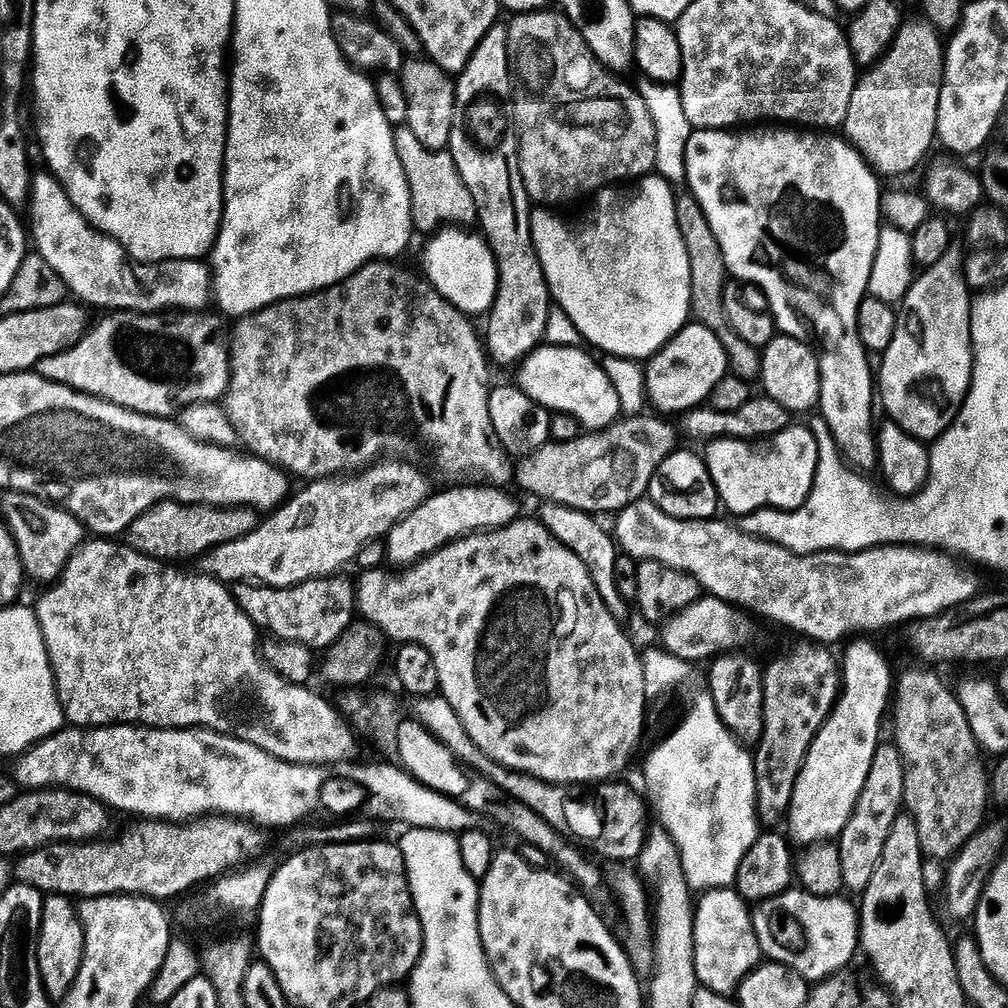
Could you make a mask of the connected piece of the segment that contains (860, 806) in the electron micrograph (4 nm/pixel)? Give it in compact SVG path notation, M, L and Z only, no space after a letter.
M884 742L874 754L874 762L870 766L870 774L866 778L866 786L862 786L862 794L856 803L850 822L838 837L838 847L842 858L842 878L844 887L850 893L863 893L875 873L879 859L890 837L891 827L902 815L904 808L904 760L900 757L900 749L895 743Z

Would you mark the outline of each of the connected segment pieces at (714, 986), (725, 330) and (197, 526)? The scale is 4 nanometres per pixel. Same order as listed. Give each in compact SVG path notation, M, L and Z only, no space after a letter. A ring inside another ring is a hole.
M735 887L718 888L718 894L710 890L710 898L699 897L694 910L692 936L698 937L698 963L694 966L699 983L715 992L727 993L728 987L732 988L761 963L762 953L754 934L749 901ZM712 926L716 928L714 940Z
M691 194L677 195L676 209L678 210L678 224L682 230L682 236L686 242L686 250L690 254L690 282L692 283L692 311L691 315L699 323L708 327L719 338L728 355L728 366L731 375L747 382L760 380L760 362L762 359L761 349L750 346L732 329L728 321L726 307L726 291L724 283L730 280L730 273L722 246L718 246L718 238L706 218L706 214L700 208L700 203Z
M165 501L143 512L128 529L126 540L128 539L127 543L137 552L146 556L153 556L156 560L165 562L180 562L176 560L182 559L183 556L199 557L205 552L211 552L219 544L238 539L253 527L257 516L257 509L247 506L224 506L206 510L203 504L184 505Z

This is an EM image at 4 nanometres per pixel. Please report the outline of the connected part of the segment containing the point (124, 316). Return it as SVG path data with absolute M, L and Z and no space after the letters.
M120 310L115 314L105 315L108 317L101 324L96 324L93 328L91 325L75 343L65 348L63 352L55 352L52 356L47 356L47 358L40 361L38 365L39 375L45 376L47 380L52 380L56 384L65 384L67 388L72 388L75 392L84 392L87 396L97 396L99 400L105 400L111 404L117 404L118 406L129 408L138 414L146 414L147 416L172 418L177 415L175 412L179 404L191 406L193 404L211 404L223 401L224 397L228 395L228 383L232 377L230 332L227 327L224 329L225 317L217 314L215 311L213 312L212 310L188 310L185 312L176 310L173 311L173 316L156 316L160 314L137 314L127 310Z

